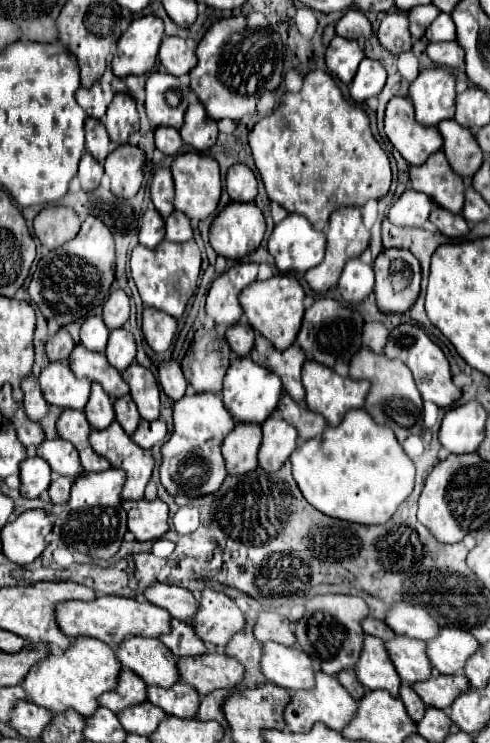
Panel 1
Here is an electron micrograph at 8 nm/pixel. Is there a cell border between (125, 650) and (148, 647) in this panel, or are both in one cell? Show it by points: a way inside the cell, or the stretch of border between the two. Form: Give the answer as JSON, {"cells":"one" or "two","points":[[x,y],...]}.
{"cells":"one","points":[[141,642]]}

